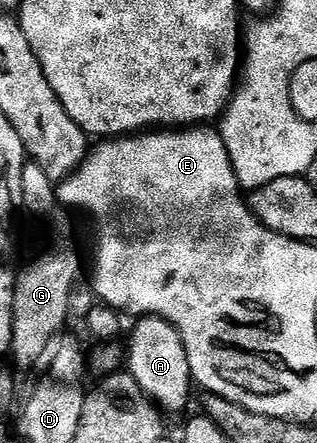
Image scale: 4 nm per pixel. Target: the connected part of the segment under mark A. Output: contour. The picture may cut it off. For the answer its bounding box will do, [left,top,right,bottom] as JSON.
[126,317,194,412]

